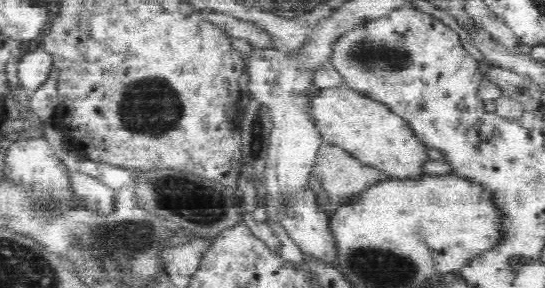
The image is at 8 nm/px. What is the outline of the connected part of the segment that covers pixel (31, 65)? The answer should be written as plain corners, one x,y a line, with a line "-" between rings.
40,44
35,50
26,52
18,61
21,90
31,96
47,80
53,67
54,55
46,46

